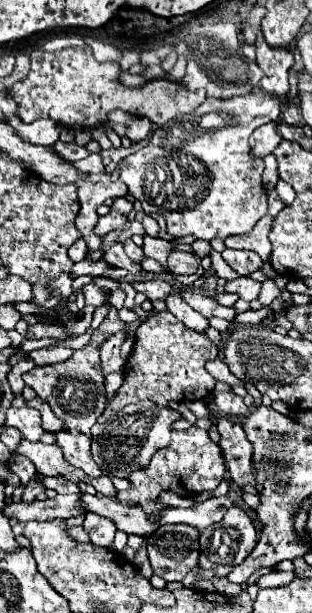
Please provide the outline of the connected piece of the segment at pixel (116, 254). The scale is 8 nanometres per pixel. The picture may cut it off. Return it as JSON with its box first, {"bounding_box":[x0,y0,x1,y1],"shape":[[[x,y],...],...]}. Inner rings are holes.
{"bounding_box":[104,242,144,276],"shape":[[[118,242],[118,244],[114,244],[110,250],[104,250],[104,258],[106,258],[106,262],[108,262],[110,266],[126,268],[128,272],[132,272],[132,274],[136,274],[136,276],[140,276],[140,274],[144,272],[140,264],[132,262],[132,260],[126,256],[126,252],[124,252],[124,246],[122,246],[120,242]]]}

